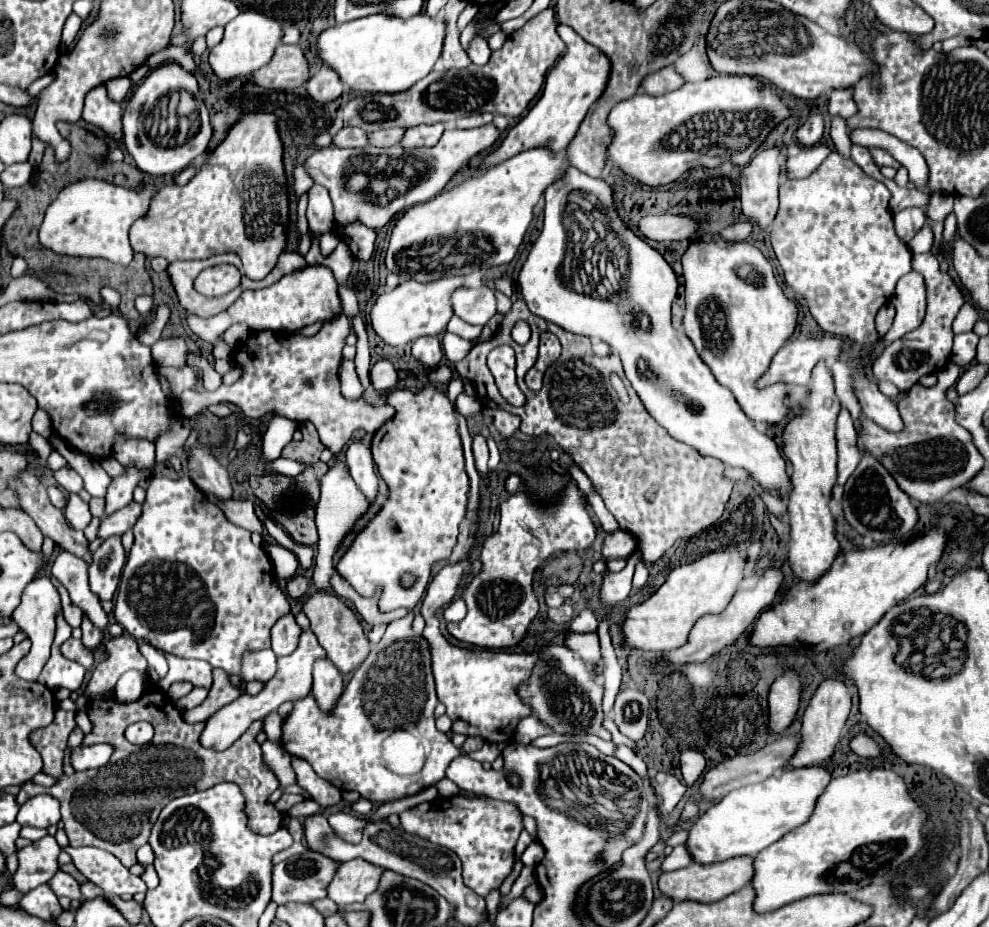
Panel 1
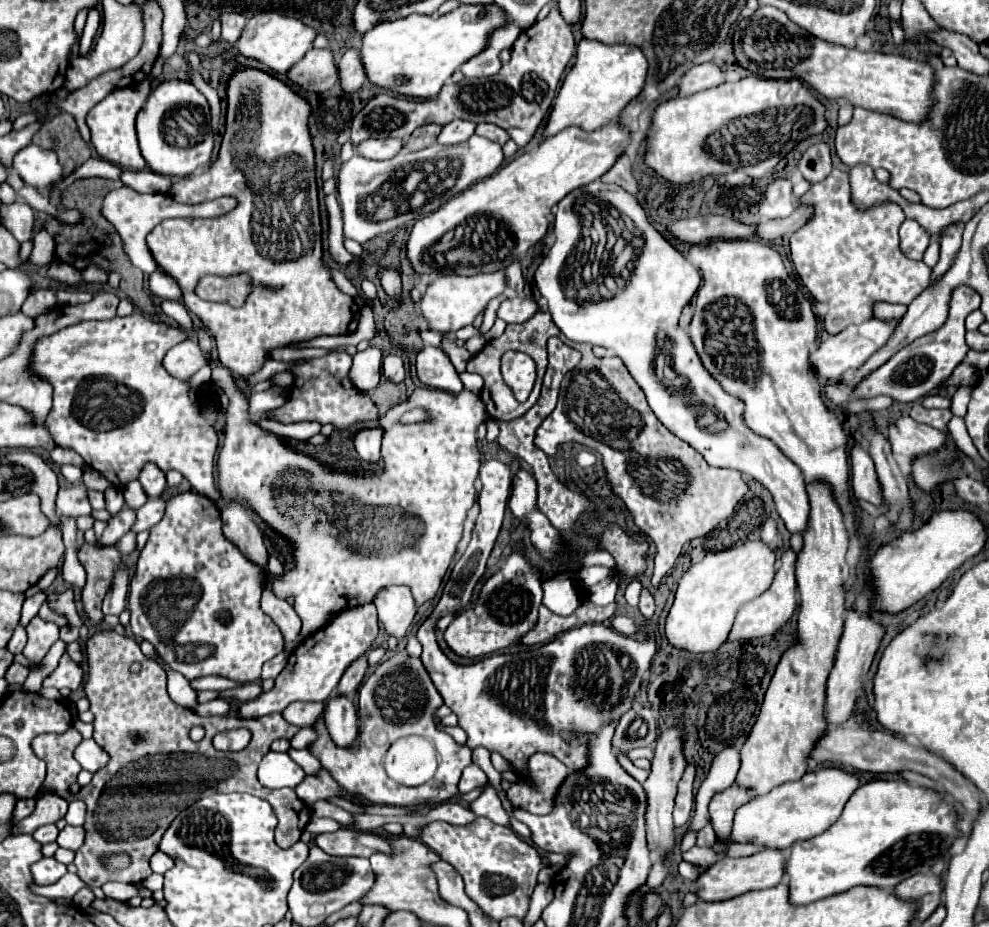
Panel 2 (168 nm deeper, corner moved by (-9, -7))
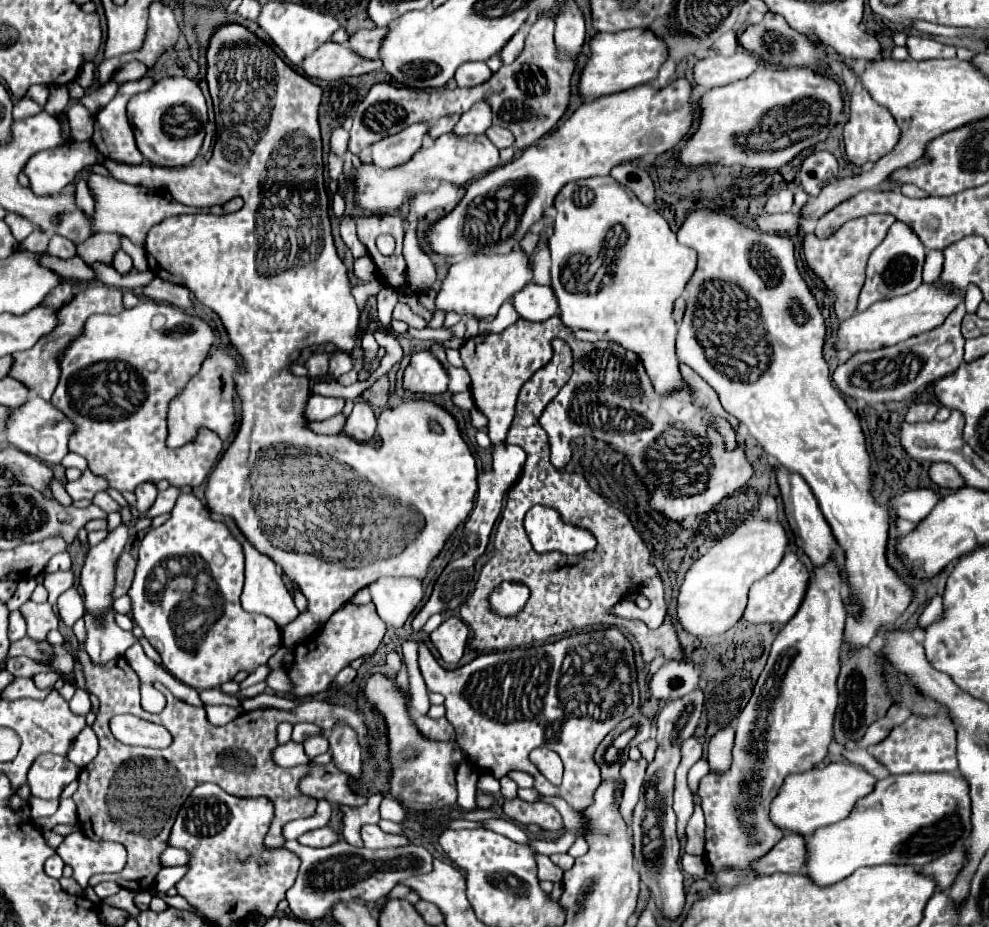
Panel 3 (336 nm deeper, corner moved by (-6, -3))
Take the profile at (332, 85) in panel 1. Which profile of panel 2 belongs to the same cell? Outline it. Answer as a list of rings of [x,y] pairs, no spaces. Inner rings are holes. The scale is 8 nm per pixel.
[[[350,48],[344,52],[338,64],[338,70],[340,70],[340,86],[348,94],[360,90],[360,86],[366,82],[366,72],[362,68],[362,60],[356,48]]]

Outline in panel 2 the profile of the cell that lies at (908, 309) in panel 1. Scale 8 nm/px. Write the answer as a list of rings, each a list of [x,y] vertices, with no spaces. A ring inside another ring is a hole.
[[[954,224],[948,232],[944,232],[944,236],[940,238],[940,262],[934,266],[932,270],[932,282],[942,276],[950,264],[952,264],[952,258],[956,256],[958,252],[958,246],[962,242],[962,226],[964,224]]]

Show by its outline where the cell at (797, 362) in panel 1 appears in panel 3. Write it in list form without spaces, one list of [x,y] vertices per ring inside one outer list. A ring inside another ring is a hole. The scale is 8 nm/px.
[[[921,284],[915,292],[911,292],[907,296],[875,302],[865,312],[857,312],[855,316],[841,322],[841,326],[837,330],[837,338],[833,342],[833,348],[835,350],[849,350],[851,354],[857,354],[857,352],[869,352],[869,350],[893,346],[893,344],[903,342],[915,334],[927,332],[927,330],[943,324],[947,314],[961,300],[963,300],[963,292],[959,292],[959,290],[945,292],[937,286]]]

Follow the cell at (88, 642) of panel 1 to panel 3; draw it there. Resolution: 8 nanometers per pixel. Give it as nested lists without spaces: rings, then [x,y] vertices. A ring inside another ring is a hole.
[[[123,552],[119,556],[117,566],[115,566],[115,586],[113,586],[113,592],[111,592],[113,598],[119,598],[119,596],[127,594],[127,590],[131,586],[131,580],[133,580],[135,564],[137,564],[137,560],[129,552]]]

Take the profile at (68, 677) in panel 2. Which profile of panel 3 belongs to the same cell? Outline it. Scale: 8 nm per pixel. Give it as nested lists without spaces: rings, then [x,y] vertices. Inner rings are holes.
[[[41,672],[41,674],[33,676],[33,682],[35,682],[39,688],[47,688],[49,684],[53,686],[59,678],[61,678],[61,674],[57,674],[57,672]]]

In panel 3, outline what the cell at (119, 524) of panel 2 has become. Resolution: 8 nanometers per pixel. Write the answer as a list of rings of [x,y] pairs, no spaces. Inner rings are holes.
[[[119,524],[107,534],[103,542],[89,548],[85,566],[81,570],[81,586],[85,590],[85,606],[91,614],[103,614],[113,604],[113,568],[129,538],[127,524]]]

